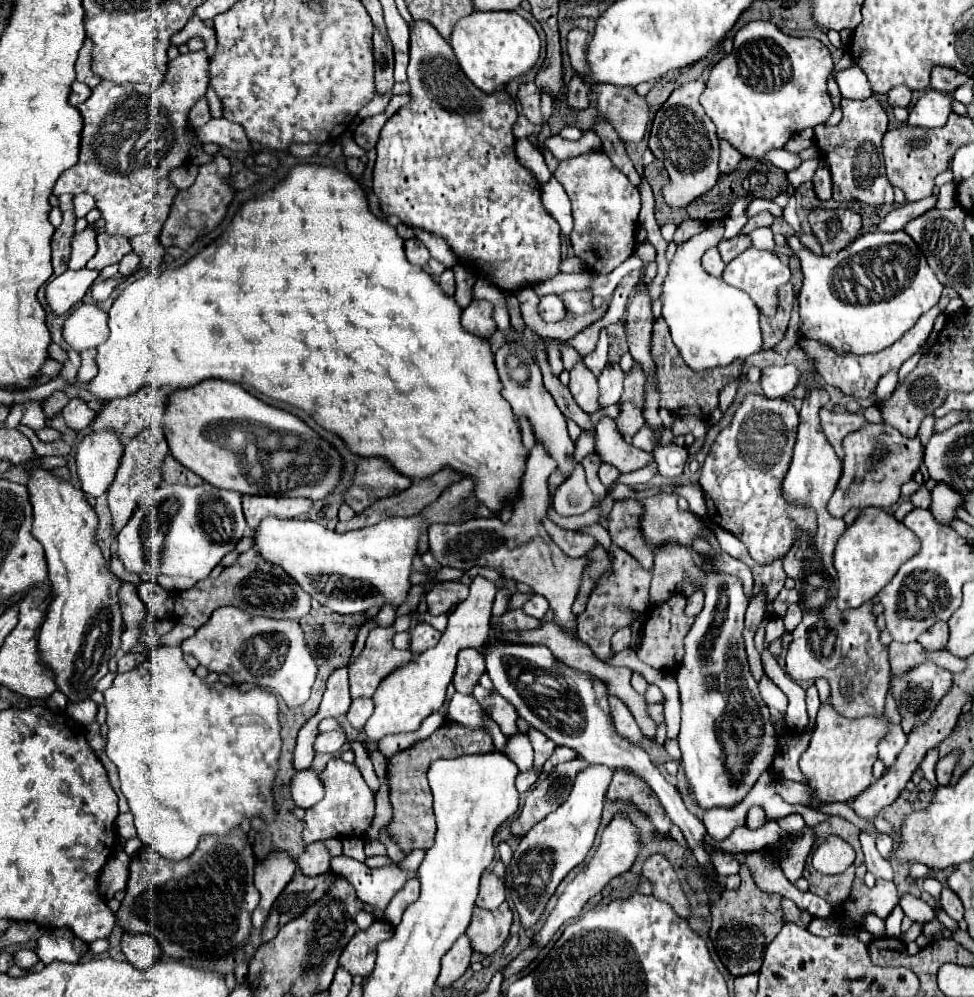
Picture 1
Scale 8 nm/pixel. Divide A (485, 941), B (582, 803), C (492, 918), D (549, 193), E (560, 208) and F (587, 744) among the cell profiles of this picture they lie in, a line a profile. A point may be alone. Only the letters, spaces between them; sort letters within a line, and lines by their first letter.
A C
B
D E
F

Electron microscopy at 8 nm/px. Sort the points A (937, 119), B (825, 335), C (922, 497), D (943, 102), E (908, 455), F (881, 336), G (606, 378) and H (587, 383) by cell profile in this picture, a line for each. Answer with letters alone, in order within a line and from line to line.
A D
B F
C
E
G
H

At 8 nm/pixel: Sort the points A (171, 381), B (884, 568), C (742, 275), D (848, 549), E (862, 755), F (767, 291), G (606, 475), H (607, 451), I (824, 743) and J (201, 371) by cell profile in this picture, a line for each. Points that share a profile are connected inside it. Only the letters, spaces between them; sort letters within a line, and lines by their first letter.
A J
B D
C F
E I
G
H

